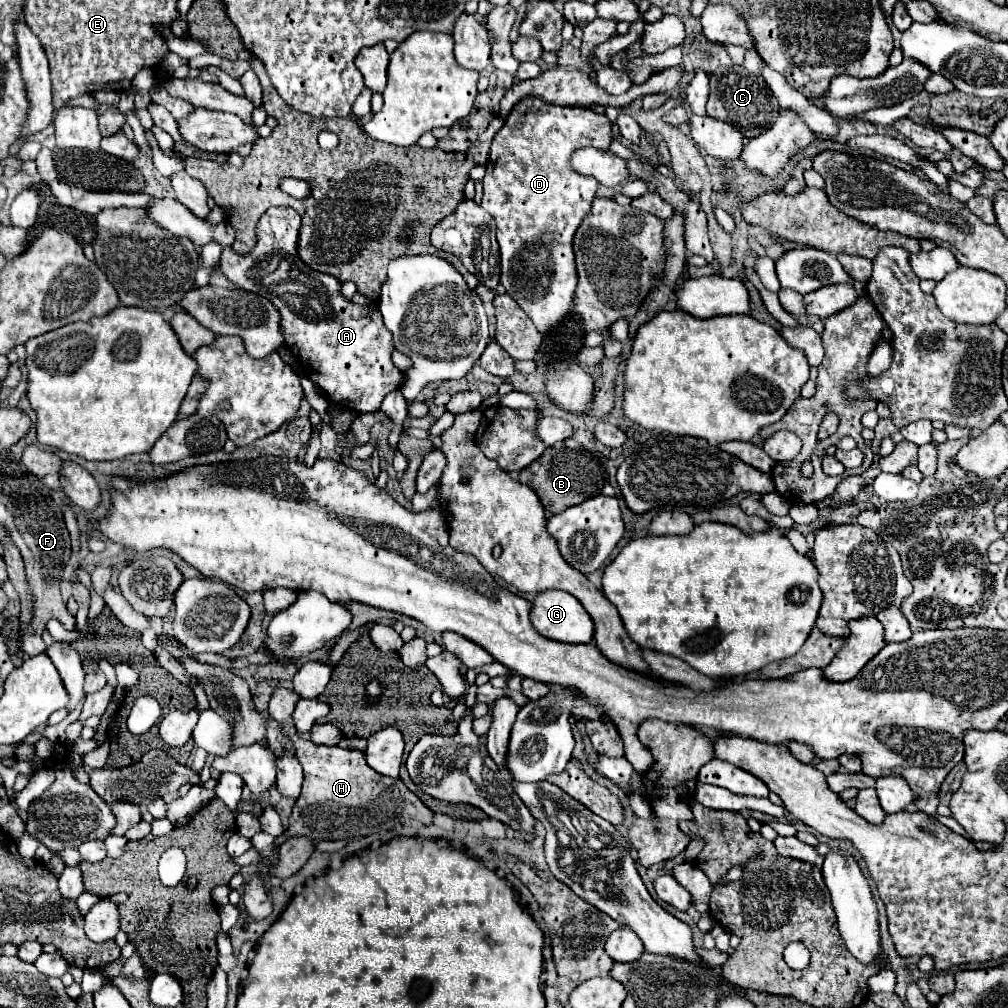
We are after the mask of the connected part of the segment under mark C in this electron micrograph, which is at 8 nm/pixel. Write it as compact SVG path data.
M721 65L711 73L707 115L735 125L743 137L753 139L773 125L773 121L779 115L779 103L763 77L751 75L741 65Z

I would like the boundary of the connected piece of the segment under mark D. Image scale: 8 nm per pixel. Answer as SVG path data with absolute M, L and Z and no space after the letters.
M525 97L519 101L491 143L487 175L483 179L481 207L497 223L497 243L501 247L501 285L505 287L507 295L511 295L527 313L527 317L543 335L543 341L549 341L549 337L557 333L555 325L561 325L561 321L565 321L563 317L573 309L571 301L577 285L577 271L571 243L581 219L589 213L597 191L597 181L577 175L569 165L569 157L575 149L585 145L609 147L609 143L611 121L607 115L599 115L593 113L593 109L583 107L551 105L537 97Z

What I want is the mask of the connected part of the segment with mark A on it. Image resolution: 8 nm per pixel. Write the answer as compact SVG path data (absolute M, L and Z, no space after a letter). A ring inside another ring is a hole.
M269 207L257 223L255 229L257 243L251 249L251 253L239 255L231 247L223 249L221 271L239 289L263 295L279 309L287 347L299 359L299 363L309 373L309 379L317 385L317 389L323 391L329 405L347 407L357 413L377 411L385 395L399 389L399 385L403 383L403 373L391 361L391 351L393 351L391 333L385 329L377 309L373 309L371 305L355 305L351 301L345 301L341 297L341 283L335 277L319 273L301 261L301 257L297 255L299 229L301 229L301 217L297 211L289 207Z

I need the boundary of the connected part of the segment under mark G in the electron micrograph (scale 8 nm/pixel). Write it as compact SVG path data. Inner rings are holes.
M543 591L533 601L533 627L555 641L591 643L593 621L585 607L565 591Z

